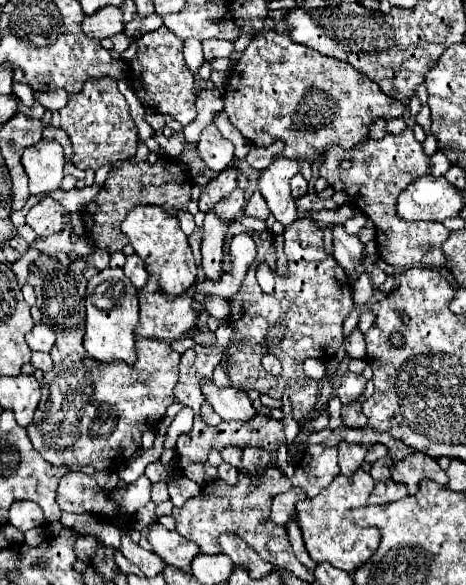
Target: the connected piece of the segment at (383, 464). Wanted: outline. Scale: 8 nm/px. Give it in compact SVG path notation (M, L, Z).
M385 456L385 458L377 460L377 462L371 466L369 476L371 476L375 482L389 480L389 478L391 478L391 474L389 474L389 462L391 462L391 458L389 458L389 456Z

